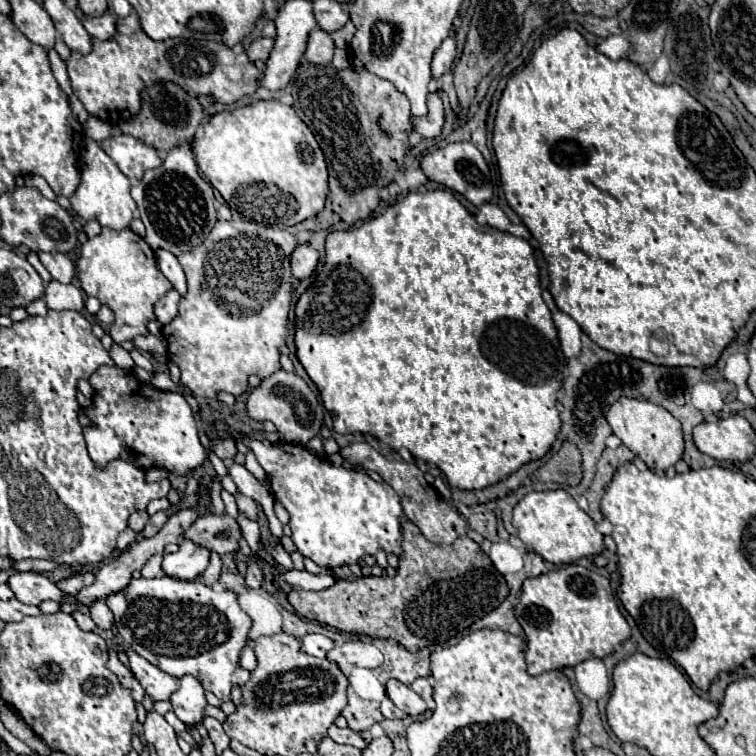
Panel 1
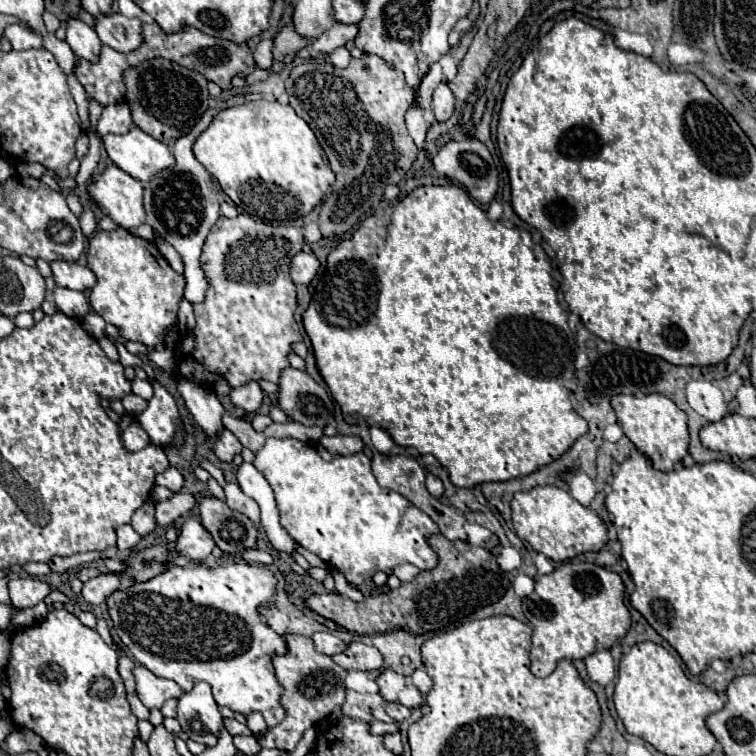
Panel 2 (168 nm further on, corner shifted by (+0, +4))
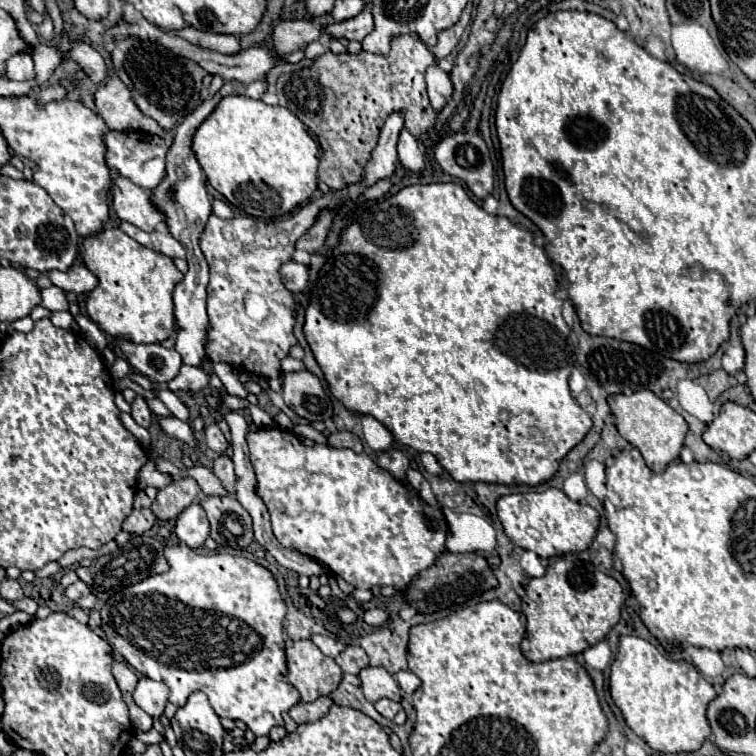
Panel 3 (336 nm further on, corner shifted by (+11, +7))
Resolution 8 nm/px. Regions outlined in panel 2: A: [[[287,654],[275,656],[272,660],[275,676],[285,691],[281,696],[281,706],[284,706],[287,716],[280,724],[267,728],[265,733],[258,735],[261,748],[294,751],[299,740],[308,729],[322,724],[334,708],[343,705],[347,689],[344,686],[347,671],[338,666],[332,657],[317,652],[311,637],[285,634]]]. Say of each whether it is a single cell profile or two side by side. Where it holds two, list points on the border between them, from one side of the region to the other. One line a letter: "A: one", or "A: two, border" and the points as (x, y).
A: one

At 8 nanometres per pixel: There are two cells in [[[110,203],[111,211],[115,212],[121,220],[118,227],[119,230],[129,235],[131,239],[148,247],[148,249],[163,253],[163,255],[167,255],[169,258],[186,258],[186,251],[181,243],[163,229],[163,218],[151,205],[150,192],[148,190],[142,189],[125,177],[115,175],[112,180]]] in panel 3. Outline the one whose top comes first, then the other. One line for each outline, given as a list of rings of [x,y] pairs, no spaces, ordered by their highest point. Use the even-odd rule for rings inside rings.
[[[113,177],[110,203],[111,211],[121,221],[131,223],[143,231],[163,229],[163,218],[151,205],[150,192],[125,177]]]
[[[121,221],[119,223],[119,230],[129,235],[131,239],[137,241],[137,243],[148,247],[148,249],[153,249],[153,251],[158,251],[158,253],[163,253],[169,258],[186,258],[186,251],[169,232],[165,229],[158,229],[154,231],[143,231],[135,225],[131,225],[126,221]]]

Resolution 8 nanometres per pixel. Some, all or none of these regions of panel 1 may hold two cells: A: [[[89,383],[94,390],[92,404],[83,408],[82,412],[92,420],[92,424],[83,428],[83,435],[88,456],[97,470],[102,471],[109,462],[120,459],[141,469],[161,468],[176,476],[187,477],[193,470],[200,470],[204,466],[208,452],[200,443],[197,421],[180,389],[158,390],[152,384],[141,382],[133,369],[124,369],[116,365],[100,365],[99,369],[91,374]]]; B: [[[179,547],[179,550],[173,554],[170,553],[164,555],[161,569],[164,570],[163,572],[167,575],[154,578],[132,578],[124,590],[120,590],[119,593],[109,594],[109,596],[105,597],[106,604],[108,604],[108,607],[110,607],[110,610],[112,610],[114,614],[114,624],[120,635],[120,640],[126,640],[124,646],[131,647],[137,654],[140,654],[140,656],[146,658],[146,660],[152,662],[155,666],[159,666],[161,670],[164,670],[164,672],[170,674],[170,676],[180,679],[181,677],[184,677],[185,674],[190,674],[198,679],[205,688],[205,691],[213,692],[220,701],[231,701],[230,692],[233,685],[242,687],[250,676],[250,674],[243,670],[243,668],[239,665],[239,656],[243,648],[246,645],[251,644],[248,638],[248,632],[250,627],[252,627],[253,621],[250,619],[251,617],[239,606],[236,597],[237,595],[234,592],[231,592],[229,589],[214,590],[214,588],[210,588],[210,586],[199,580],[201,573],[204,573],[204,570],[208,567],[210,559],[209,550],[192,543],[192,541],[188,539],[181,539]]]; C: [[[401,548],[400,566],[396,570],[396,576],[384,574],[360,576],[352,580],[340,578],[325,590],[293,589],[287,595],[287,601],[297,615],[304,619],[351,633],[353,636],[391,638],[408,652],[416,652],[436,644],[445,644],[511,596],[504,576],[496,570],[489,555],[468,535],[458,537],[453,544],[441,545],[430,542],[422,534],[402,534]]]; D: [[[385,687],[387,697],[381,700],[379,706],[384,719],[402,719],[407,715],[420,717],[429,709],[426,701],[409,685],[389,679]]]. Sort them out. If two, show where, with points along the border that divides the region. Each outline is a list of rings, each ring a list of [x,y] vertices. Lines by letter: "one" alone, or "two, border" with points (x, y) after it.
A: one
B: two, border (167, 575), (184, 580), (198, 580)
C: one
D: two, border (386, 697), (396, 705), (406, 715)

